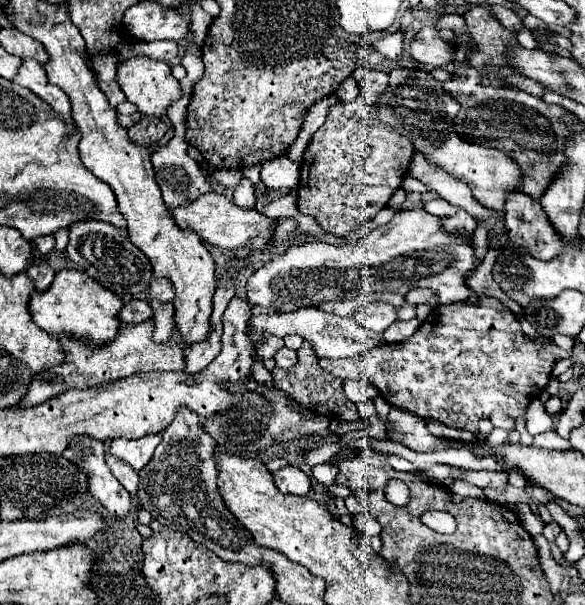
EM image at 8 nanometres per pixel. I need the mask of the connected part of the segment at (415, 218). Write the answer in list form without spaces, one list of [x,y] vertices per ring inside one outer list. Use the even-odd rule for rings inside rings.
[[[413,208],[397,212],[391,222],[377,226],[367,238],[355,244],[345,244],[337,248],[321,242],[305,242],[299,246],[291,246],[287,252],[275,256],[247,280],[247,298],[251,304],[271,306],[281,312],[293,312],[305,306],[315,306],[319,302],[357,298],[361,294],[371,296],[375,292],[407,294],[411,288],[431,288],[437,294],[439,304],[465,302],[469,298],[469,286],[465,278],[471,274],[475,260],[477,258],[471,236],[465,238],[459,234],[451,236],[441,226],[441,218],[425,212],[423,208]]]

